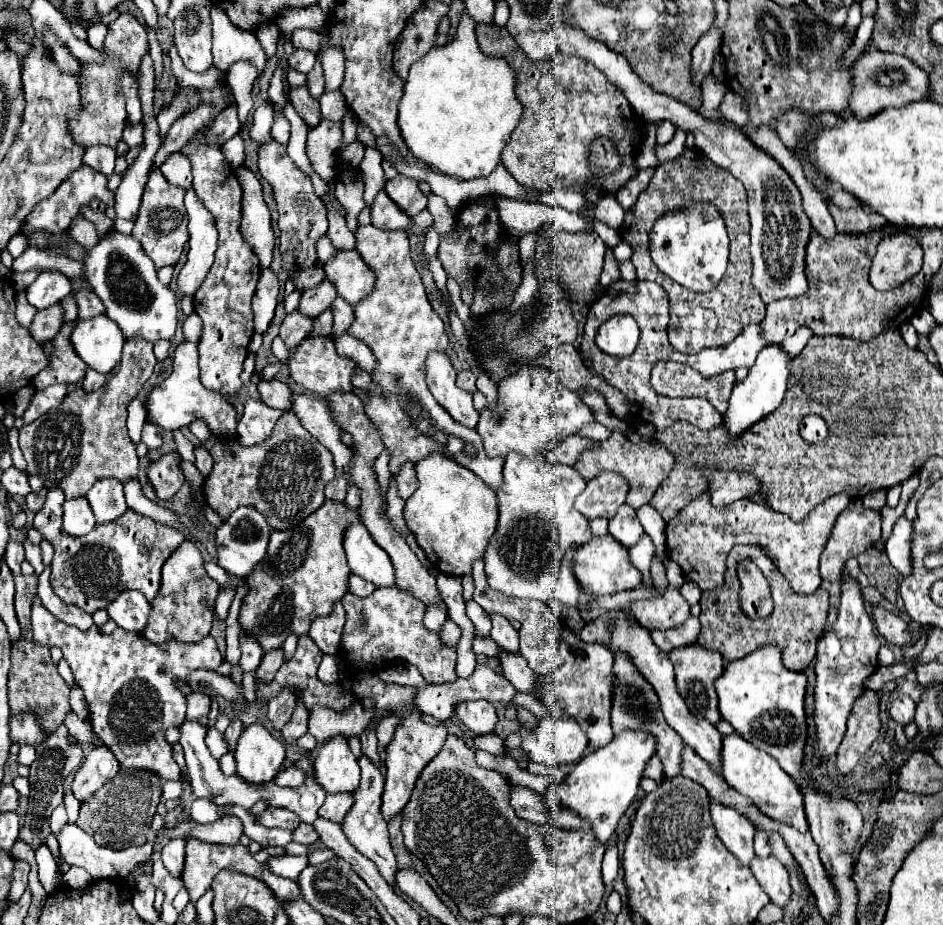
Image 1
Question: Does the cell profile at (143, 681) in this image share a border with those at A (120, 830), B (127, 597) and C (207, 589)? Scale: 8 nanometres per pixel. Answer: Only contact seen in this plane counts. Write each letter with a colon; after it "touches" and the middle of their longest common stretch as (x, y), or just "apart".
A: touches (143, 769)
B: touches (130, 630)
C: touches (172, 639)

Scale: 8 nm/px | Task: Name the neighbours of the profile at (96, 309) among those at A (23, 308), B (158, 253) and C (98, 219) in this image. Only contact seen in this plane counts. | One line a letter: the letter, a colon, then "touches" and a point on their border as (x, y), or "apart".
A: apart
B: apart
C: apart

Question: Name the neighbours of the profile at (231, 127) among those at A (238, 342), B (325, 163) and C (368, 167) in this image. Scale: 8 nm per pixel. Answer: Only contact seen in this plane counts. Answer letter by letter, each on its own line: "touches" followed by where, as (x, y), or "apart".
A: touches (207, 140)
B: apart
C: apart

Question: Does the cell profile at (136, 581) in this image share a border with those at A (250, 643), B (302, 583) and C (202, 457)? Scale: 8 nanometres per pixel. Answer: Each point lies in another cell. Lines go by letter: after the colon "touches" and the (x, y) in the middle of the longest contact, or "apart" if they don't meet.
A: apart
B: apart
C: apart

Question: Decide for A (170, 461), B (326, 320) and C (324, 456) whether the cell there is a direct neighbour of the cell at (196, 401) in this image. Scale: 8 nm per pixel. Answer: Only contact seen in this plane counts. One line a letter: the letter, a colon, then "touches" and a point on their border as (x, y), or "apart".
A: apart
B: apart
C: touches (225, 436)

